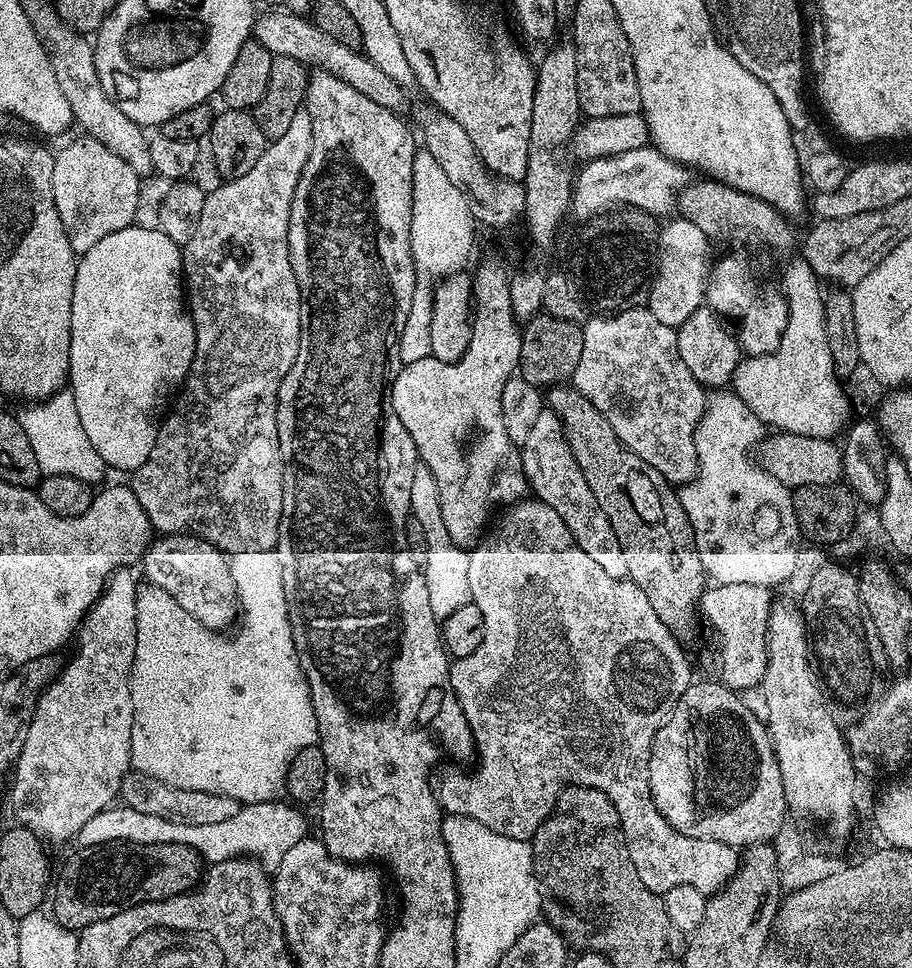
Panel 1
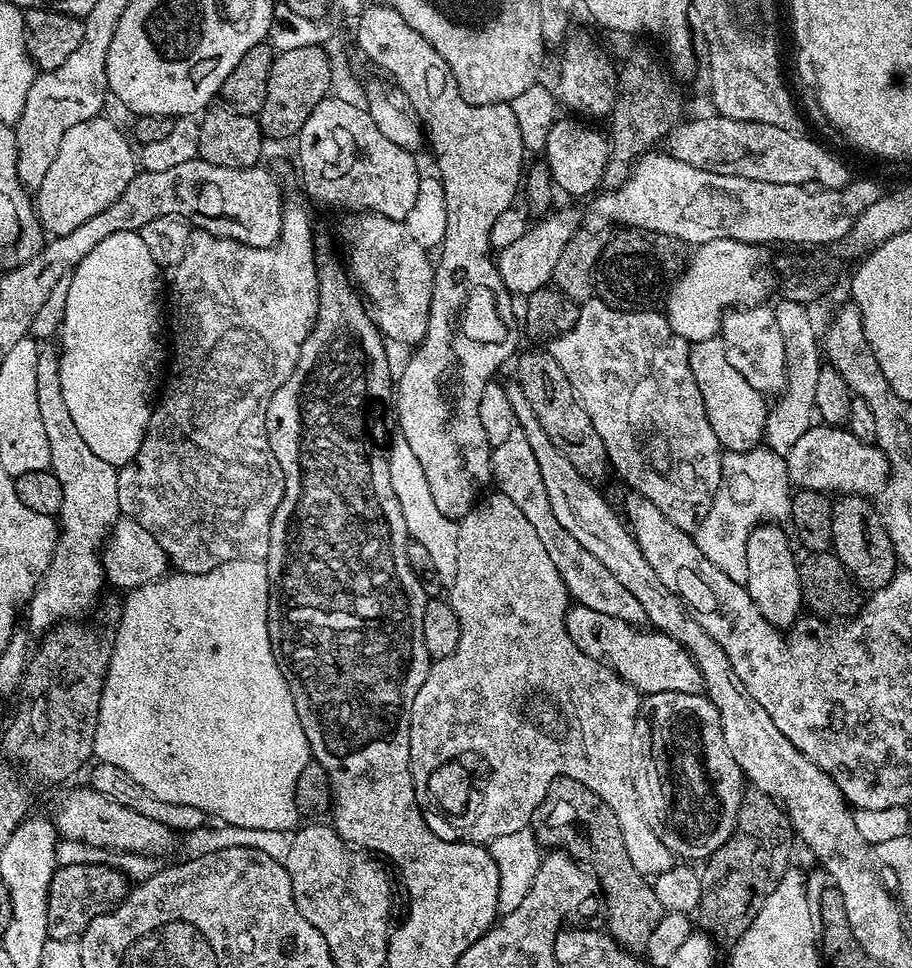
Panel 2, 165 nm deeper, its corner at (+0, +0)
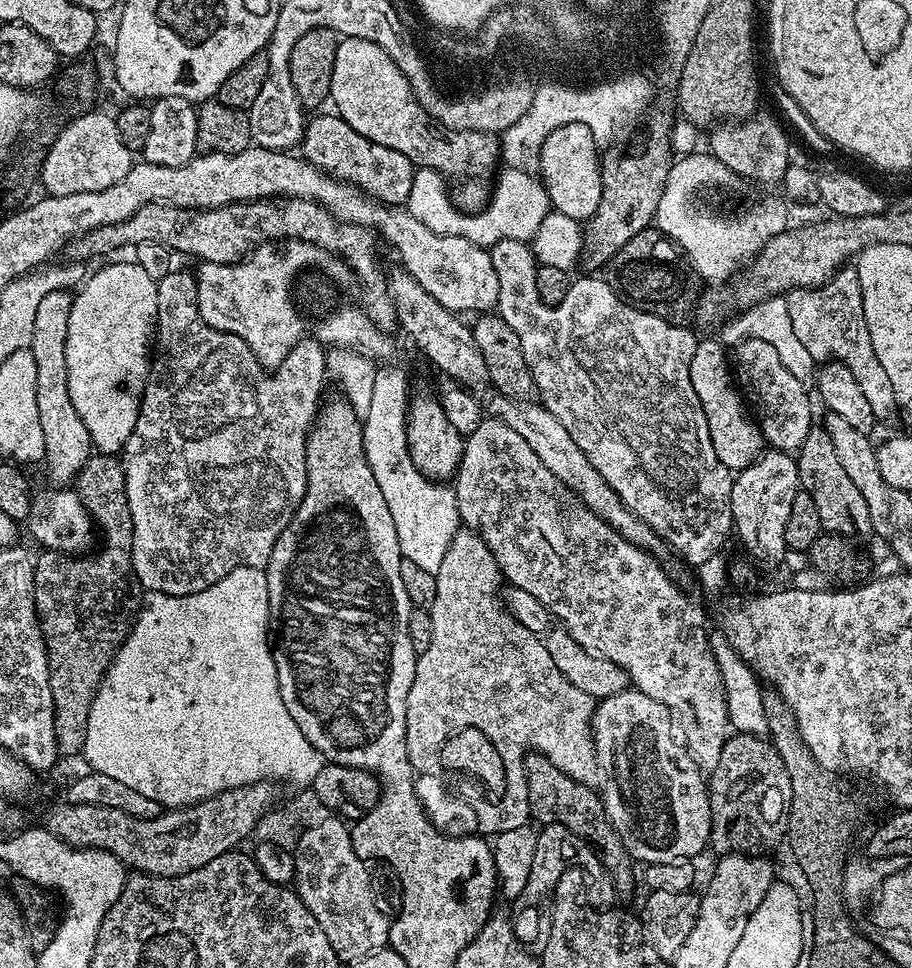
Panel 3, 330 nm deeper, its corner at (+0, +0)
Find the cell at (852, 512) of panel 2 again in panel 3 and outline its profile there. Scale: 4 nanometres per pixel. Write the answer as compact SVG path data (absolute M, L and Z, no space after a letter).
M813 426L810 434L806 434L806 442L802 442L795 461L800 487L814 498L820 527L825 533L845 536L853 542L863 541L863 536L873 535L870 509L866 507L858 486L854 486L854 481L846 475L846 469L842 467L842 461L834 450L834 442L830 442L830 434L823 426Z

